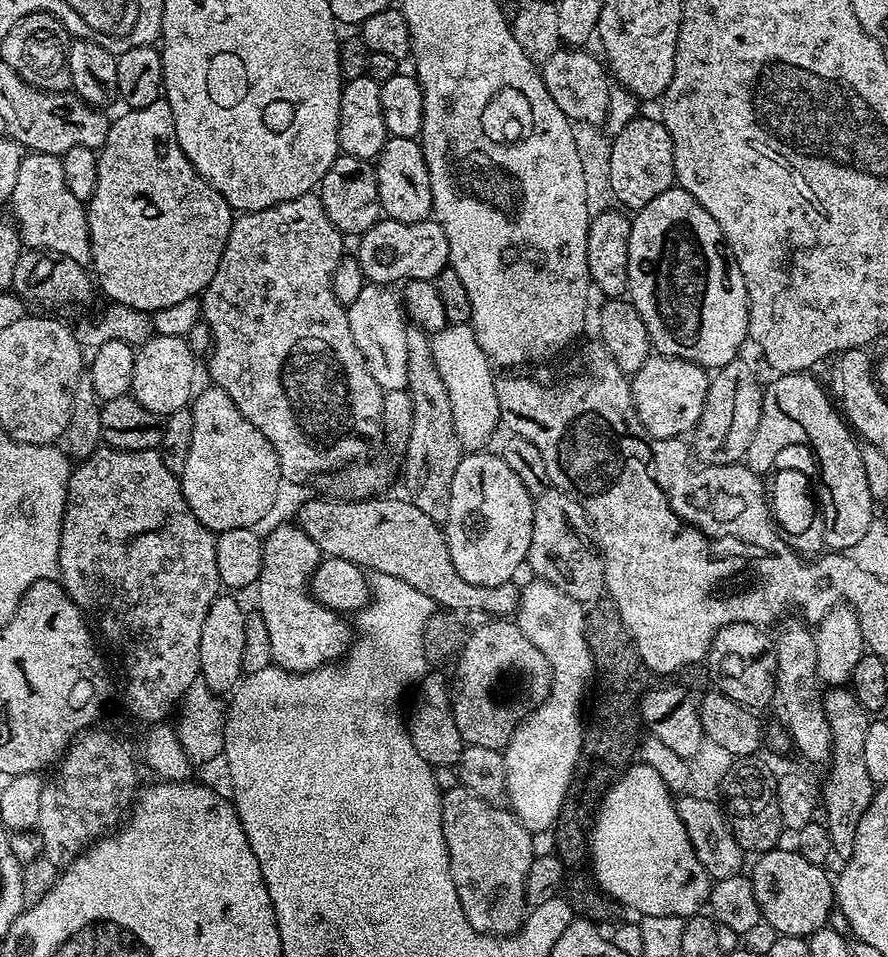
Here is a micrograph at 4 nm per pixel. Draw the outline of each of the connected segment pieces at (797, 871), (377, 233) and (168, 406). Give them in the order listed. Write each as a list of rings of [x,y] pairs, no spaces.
[[[777,846],[771,852],[763,853],[760,860],[750,871],[750,879],[754,886],[754,896],[758,898],[760,915],[781,936],[809,937],[817,932],[819,928],[829,923],[828,915],[834,912],[834,880],[830,875],[824,873],[825,869],[814,862],[806,862],[799,850],[791,847]]]
[[[381,218],[369,232],[359,237],[356,260],[365,281],[396,286],[407,280],[435,281],[441,270],[449,267],[446,230],[434,218],[407,224]]]
[[[155,334],[145,344],[136,348],[134,378],[130,394],[138,402],[142,402],[146,410],[161,418],[167,418],[170,414],[189,407],[194,389],[197,387],[196,364],[198,364],[198,358],[190,350],[185,337],[166,337]]]

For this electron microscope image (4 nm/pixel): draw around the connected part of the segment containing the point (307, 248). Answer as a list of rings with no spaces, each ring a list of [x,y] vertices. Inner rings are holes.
[[[309,194],[299,196],[290,202],[278,202],[278,206],[270,206],[266,210],[245,212],[237,215],[232,221],[230,238],[226,242],[226,250],[222,250],[222,258],[218,262],[218,270],[214,270],[214,278],[204,287],[200,310],[203,323],[208,325],[212,335],[212,351],[206,357],[208,363],[208,376],[215,387],[220,388],[266,434],[270,446],[278,454],[280,474],[285,481],[308,480],[311,476],[317,478],[331,474],[347,465],[363,461],[372,452],[376,443],[381,443],[384,430],[384,402],[386,393],[383,388],[374,382],[374,374],[366,366],[362,358],[362,350],[358,350],[354,342],[354,334],[350,334],[347,307],[336,297],[336,271],[340,268],[340,259],[344,256],[345,237],[330,222],[326,210],[322,206],[319,195]]]

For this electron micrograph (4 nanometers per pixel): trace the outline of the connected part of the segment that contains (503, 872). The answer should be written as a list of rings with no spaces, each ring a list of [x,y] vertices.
[[[463,786],[447,789],[440,798],[442,814],[442,838],[450,858],[450,874],[458,890],[458,902],[474,926],[474,930],[485,932],[487,936],[511,936],[518,931],[526,919],[526,881],[530,874],[534,851],[532,852],[533,833],[507,807],[478,798]]]

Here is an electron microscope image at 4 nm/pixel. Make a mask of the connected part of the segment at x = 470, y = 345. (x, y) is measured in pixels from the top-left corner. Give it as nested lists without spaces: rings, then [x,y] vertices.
[[[471,323],[449,324],[441,332],[435,333],[430,340],[433,366],[437,368],[442,382],[448,391],[449,404],[452,407],[453,426],[456,439],[468,450],[480,450],[501,423],[498,394],[496,393],[497,377],[492,376],[493,365],[478,346]]]

